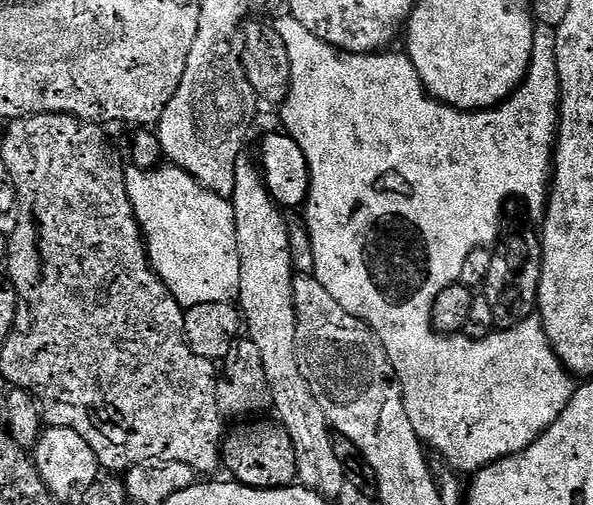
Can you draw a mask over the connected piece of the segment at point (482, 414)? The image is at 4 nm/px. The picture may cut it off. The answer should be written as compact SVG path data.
M296 32L284 35L287 44L287 56L291 60L291 84L289 94L280 107L281 118L285 121L284 129L293 138L307 156L309 164L309 201L303 207L305 226L309 229L309 240L313 244L312 273L317 282L339 300L339 304L351 316L360 322L366 322L383 344L387 356L393 365L393 371L401 382L401 391L405 397L407 416L421 438L422 443L430 451L442 454L457 470L476 472L484 466L490 466L501 458L523 452L541 435L567 408L575 389L574 379L565 365L557 359L553 345L547 340L547 332L543 328L540 317L522 318L510 330L498 329L488 338L467 338L450 336L435 329L435 307L437 297L445 288L454 285L463 272L463 264L467 256L480 246L492 247L502 233L501 213L505 210L508 198L526 198L529 206L538 212L544 211L551 193L551 175L555 169L555 147L557 144L557 127L561 109L561 77L555 72L549 74L530 73L514 94L492 110L457 110L446 102L439 102L425 89L423 80L410 60L408 53L378 52L376 54L347 54L319 40L319 36Z

